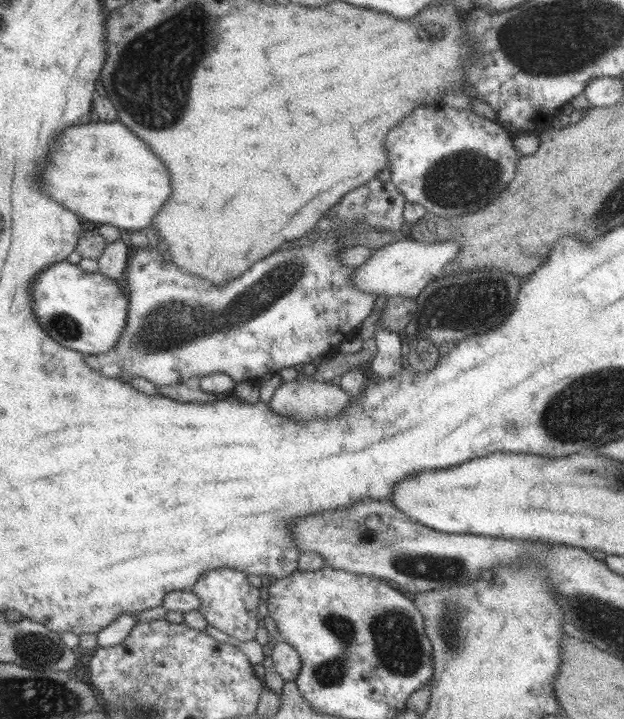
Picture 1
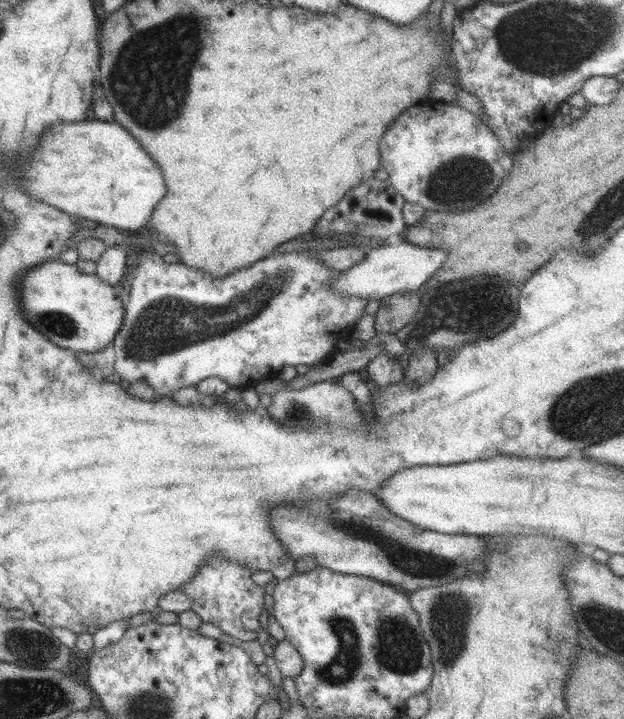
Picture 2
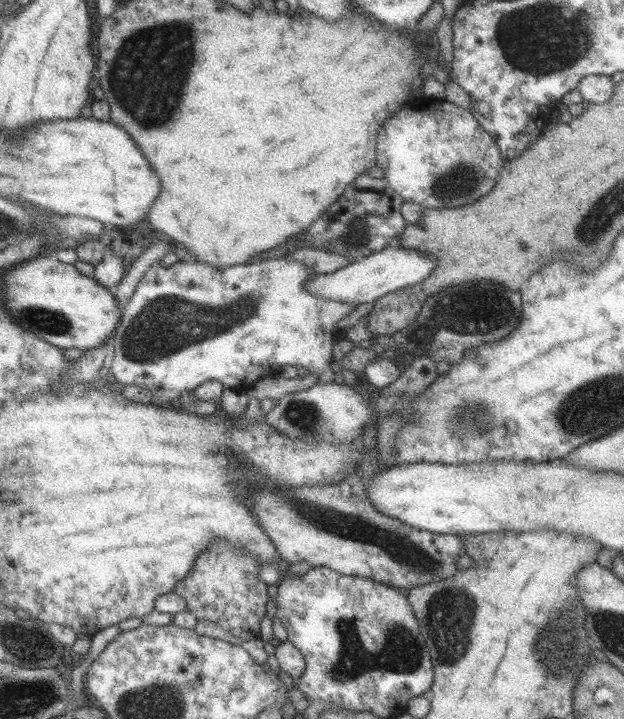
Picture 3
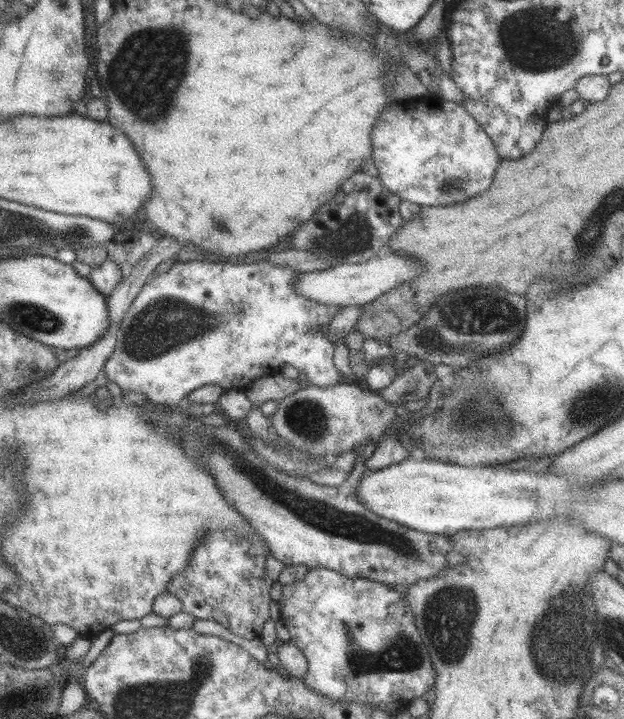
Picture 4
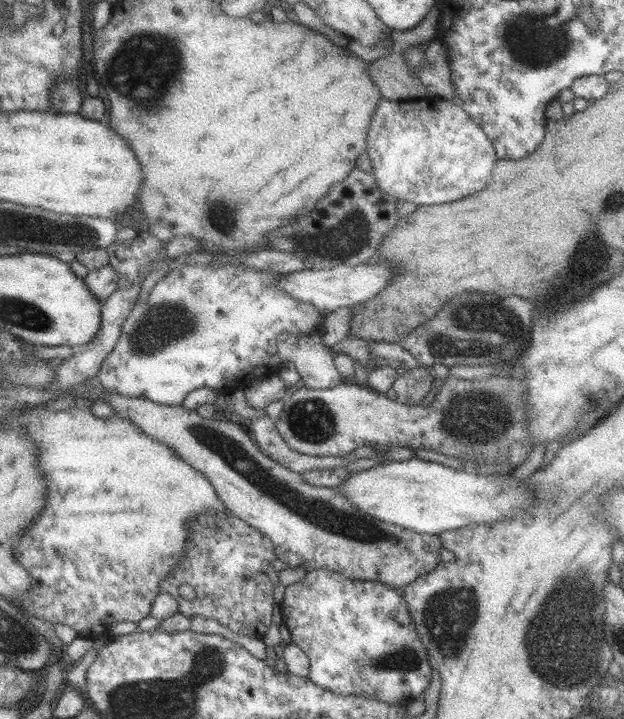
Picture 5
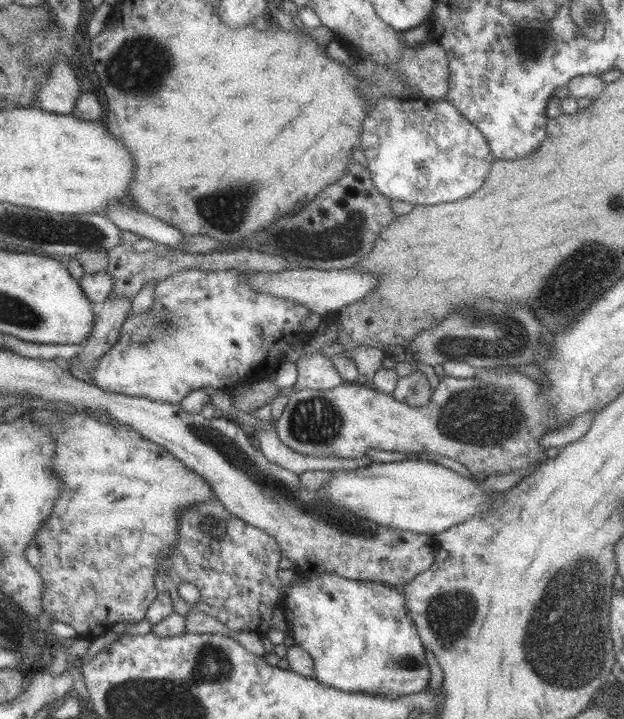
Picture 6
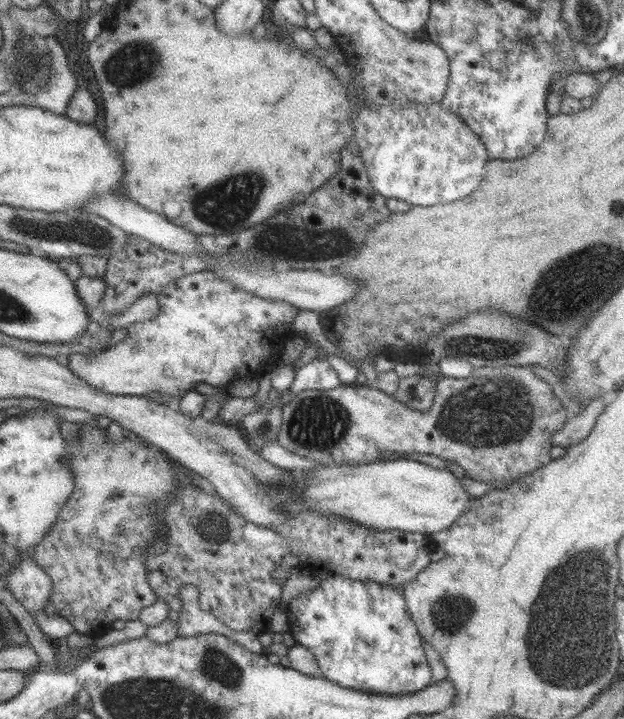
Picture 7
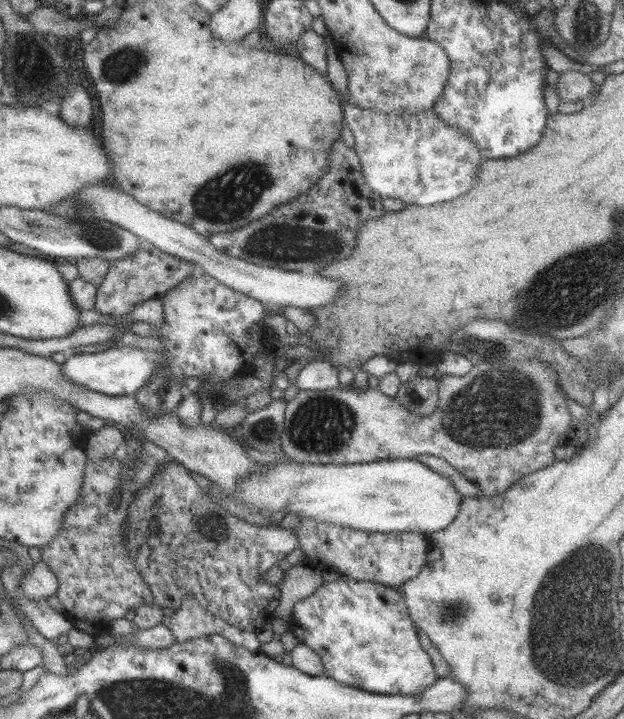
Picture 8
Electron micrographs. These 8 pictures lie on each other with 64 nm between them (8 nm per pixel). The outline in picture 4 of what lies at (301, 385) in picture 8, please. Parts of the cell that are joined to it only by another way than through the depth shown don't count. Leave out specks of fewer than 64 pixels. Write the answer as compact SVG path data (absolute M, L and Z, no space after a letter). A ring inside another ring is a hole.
M211 260L173 262L170 268L163 274L157 276L148 276L140 292L135 295L128 312L125 312L123 319L117 325L115 331L115 346L111 356L103 364L103 372L107 380L116 383L120 390L135 390L142 392L149 401L155 404L165 404L170 407L182 405L186 396L192 390L207 384L219 385L222 389L244 389L256 378L269 375L273 370L279 370L284 364L295 367L301 374L301 377L307 381L308 385L318 387L330 387L338 382L341 374L333 366L331 356L333 354L333 343L327 337L327 327L329 322L342 306L325 305L311 302L307 297L299 296L294 292L294 279L298 272L295 269L281 265L273 265L269 261L259 261L258 263L236 262L212 262Z

